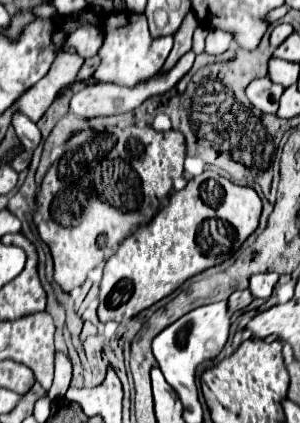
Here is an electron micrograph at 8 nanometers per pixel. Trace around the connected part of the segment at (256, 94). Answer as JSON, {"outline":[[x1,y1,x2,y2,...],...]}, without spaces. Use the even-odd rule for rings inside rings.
{"outline":[[257,78,247,86,247,98,249,102,259,108,261,112,275,114,277,112,277,102,281,98,283,86,277,86,275,82,269,82,269,78]]}

